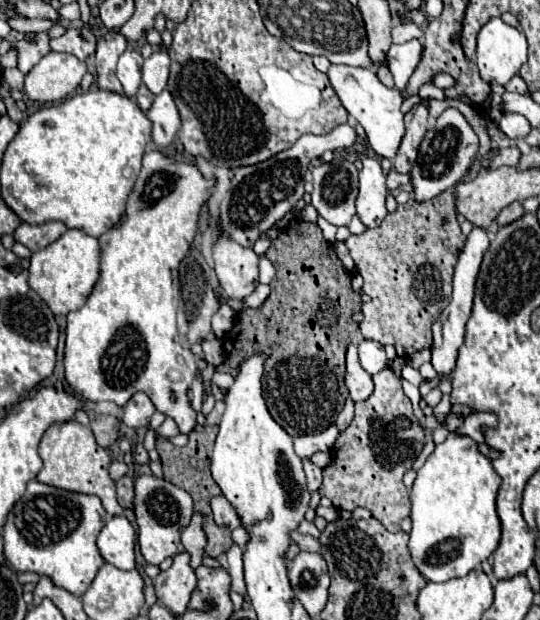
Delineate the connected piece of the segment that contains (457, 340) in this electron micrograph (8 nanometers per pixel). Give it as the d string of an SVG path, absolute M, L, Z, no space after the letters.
M473 227L473 231L469 233L467 237L467 243L459 255L459 261L455 265L455 275L453 275L453 299L449 303L449 307L445 307L445 311L441 313L441 317L433 323L433 367L437 371L437 377L435 379L427 379L419 385L419 392L421 400L419 405L421 409L424 409L427 404L423 395L427 395L431 389L435 389L443 379L447 379L453 369L455 369L455 361L457 361L457 353L459 353L459 347L463 345L465 341L465 323L473 311L473 297L475 297L475 279L477 279L477 273L479 273L479 265L481 265L481 259L483 259L483 253L487 251L489 247L489 239L487 239L487 233L481 229L481 227Z

